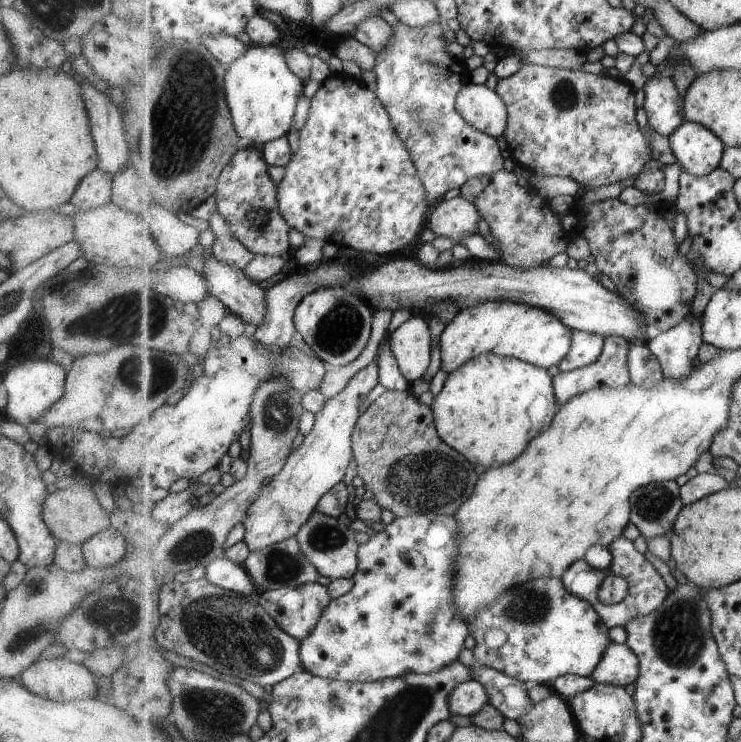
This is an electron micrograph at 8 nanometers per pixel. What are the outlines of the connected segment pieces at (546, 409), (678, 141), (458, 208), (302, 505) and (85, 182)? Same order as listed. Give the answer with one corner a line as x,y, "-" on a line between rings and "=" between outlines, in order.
494,352
473,357
456,371
448,374
441,392
436,396
431,408
435,412
436,425
441,438
459,450
475,464
483,464
487,468
499,468
503,464
519,458
529,442
539,434
533,432
537,426
551,426
559,409
554,376
546,368
515,357
498,355
=
686,120
669,137
682,170
695,176
711,174
724,158
725,143
704,124
=
459,194
431,207
426,227
439,237
446,236
460,241
477,231
479,216
481,214
477,205
=
377,358
373,359
366,367
357,371
349,380
347,385
336,395
325,401
324,407
316,414
316,423
312,431
305,436
301,446
289,455
287,464
283,470
276,474
265,484
259,498
249,507
245,526
245,537
251,552
255,552
282,540
296,536
301,527
311,518
316,511
317,505
324,494
327,494
336,484
345,478
345,472
349,468
349,462
354,458
352,436
355,434
355,427
358,418
361,418
361,406
369,398
369,392
380,383
380,368
377,365
=
95,167
91,172
81,177
68,202
78,206
81,210
103,206
111,202
111,183
112,178
99,167

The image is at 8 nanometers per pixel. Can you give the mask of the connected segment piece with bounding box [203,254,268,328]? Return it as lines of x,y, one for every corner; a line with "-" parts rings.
210,255
210,260
203,266
203,276
208,280
211,293
225,306
226,311
240,316
245,322
253,323
259,328
268,314
268,291
261,288
243,269
221,262

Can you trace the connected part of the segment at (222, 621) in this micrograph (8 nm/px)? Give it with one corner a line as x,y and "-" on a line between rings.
201,577
188,583
164,582
160,590
161,620
151,642
166,652
176,652
183,657
201,662
223,676
249,679
258,685
272,686
288,679
302,669
300,640
281,628
280,624
261,606
258,594
242,595
224,589

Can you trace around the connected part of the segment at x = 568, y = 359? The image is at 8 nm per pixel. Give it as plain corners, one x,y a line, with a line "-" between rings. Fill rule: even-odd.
574,331
568,355
557,365
561,371
574,371
600,357
605,337
589,331

